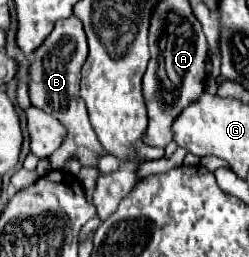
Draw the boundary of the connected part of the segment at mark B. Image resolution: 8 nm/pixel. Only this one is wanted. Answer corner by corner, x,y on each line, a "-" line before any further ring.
71,16
71,18
59,20
55,24
53,32
47,36
47,40
41,44
41,48
37,48
35,62
31,64
31,70
29,70
31,104
35,108
55,116
69,132
63,146
49,158
49,162
51,162
51,166
55,166
55,170
61,170
65,166
65,162
71,158
75,158
81,166
97,168
99,158
107,154
97,140
97,134
89,122
87,106
85,106
83,98
79,96
81,68
85,64
85,58
87,58
87,38
85,38
83,26
75,16

